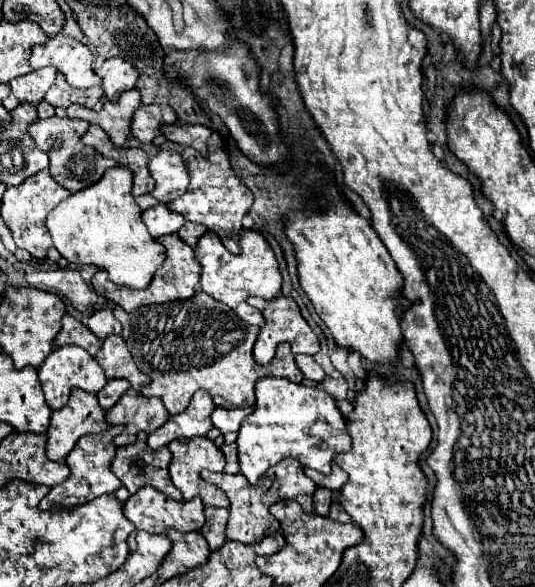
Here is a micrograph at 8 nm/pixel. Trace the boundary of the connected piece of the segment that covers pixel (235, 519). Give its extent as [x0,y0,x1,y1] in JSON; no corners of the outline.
[201,471,279,543]

